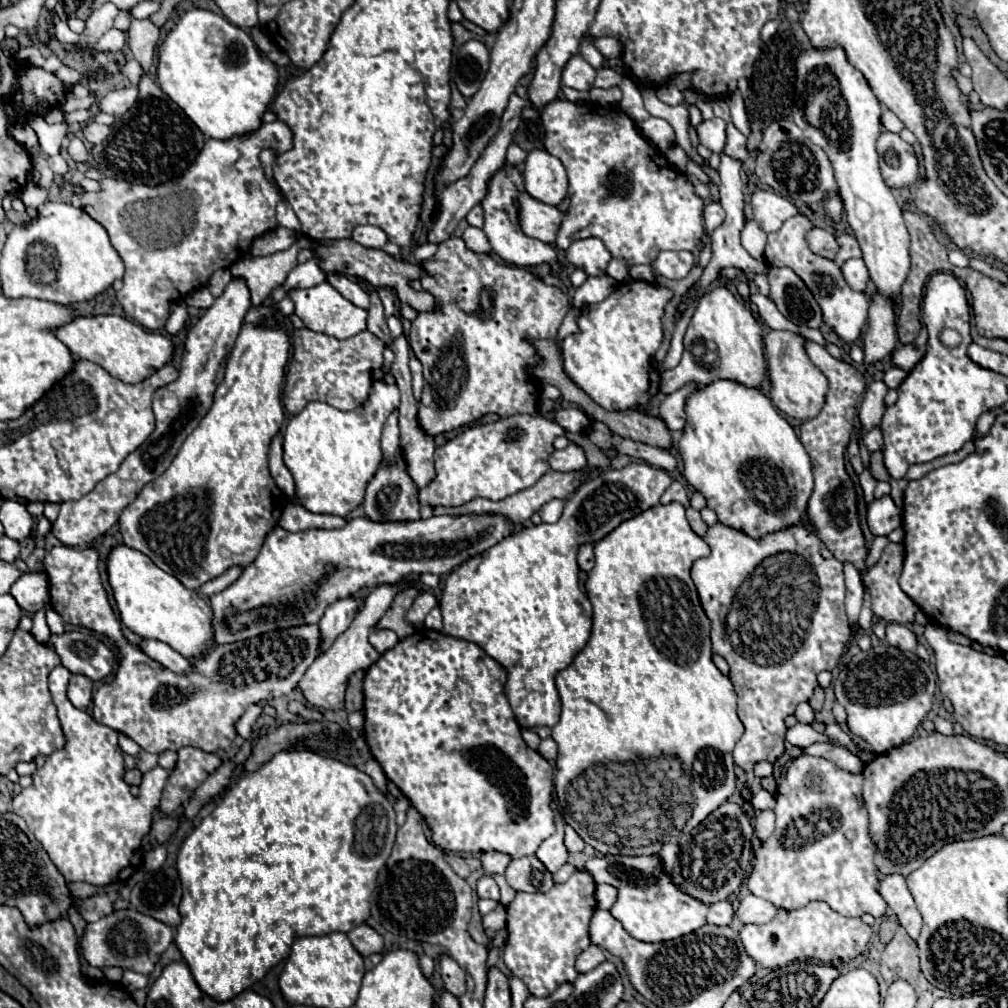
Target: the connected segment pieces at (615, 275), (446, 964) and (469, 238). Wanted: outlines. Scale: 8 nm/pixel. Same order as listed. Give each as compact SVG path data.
M612 259L608 263L608 269L604 269L604 275L612 277L616 281L622 281L628 275L628 267L626 267L626 263L622 259Z
M440 955L440 973L444 979L444 987L460 997L466 991L466 983L464 983L464 971L460 969L460 965L456 965L456 961L452 961L450 955Z
M468 227L462 233L464 243L468 245L468 249L472 249L474 253L490 253L490 243L486 239L486 233L478 227Z

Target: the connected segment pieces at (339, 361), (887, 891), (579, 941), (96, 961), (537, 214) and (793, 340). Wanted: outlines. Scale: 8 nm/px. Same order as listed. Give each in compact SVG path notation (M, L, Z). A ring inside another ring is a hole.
M310 329L292 331L292 357L288 363L284 385L284 407L296 415L308 401L322 401L340 411L352 411L368 399L372 387L372 371L382 367L384 343L369 331L363 331L346 340L338 340L326 333Z
M886 875L880 881L878 891L882 891L884 901L888 903L888 907L898 915L900 925L910 933L910 937L916 941L920 935L920 925L922 925L922 917L916 909L914 897L906 885L906 879L902 875Z
M580 869L566 883L556 883L548 893L516 893L516 899L508 905L508 921L506 921L508 941L504 947L504 963L512 971L512 975L524 981L524 985L534 997L552 995L562 983L574 981L578 977L574 961L590 945L588 925L596 909L594 891L596 891L596 881L592 873Z
M128 907L128 909L114 911L96 923L86 923L80 949L84 959L92 967L120 967L124 971L130 969L136 973L150 975L154 971L156 961L168 949L172 939L174 939L172 927Z
M526 191L518 193L516 205L522 233L544 243L554 243L558 225L562 221L562 213L552 205L544 205L534 197L528 197Z
M768 331L764 337L764 355L770 377L770 399L782 413L800 421L816 417L828 393L828 379L818 367L812 365L804 345L806 339L792 331Z

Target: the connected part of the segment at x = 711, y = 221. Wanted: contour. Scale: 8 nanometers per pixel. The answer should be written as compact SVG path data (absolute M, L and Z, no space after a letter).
M708 203L704 207L704 221L706 221L708 233L712 233L716 227L720 227L724 223L724 217L726 217L726 213L720 203Z

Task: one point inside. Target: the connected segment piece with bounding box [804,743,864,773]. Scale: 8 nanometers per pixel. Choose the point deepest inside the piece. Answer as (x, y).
(840, 756)

